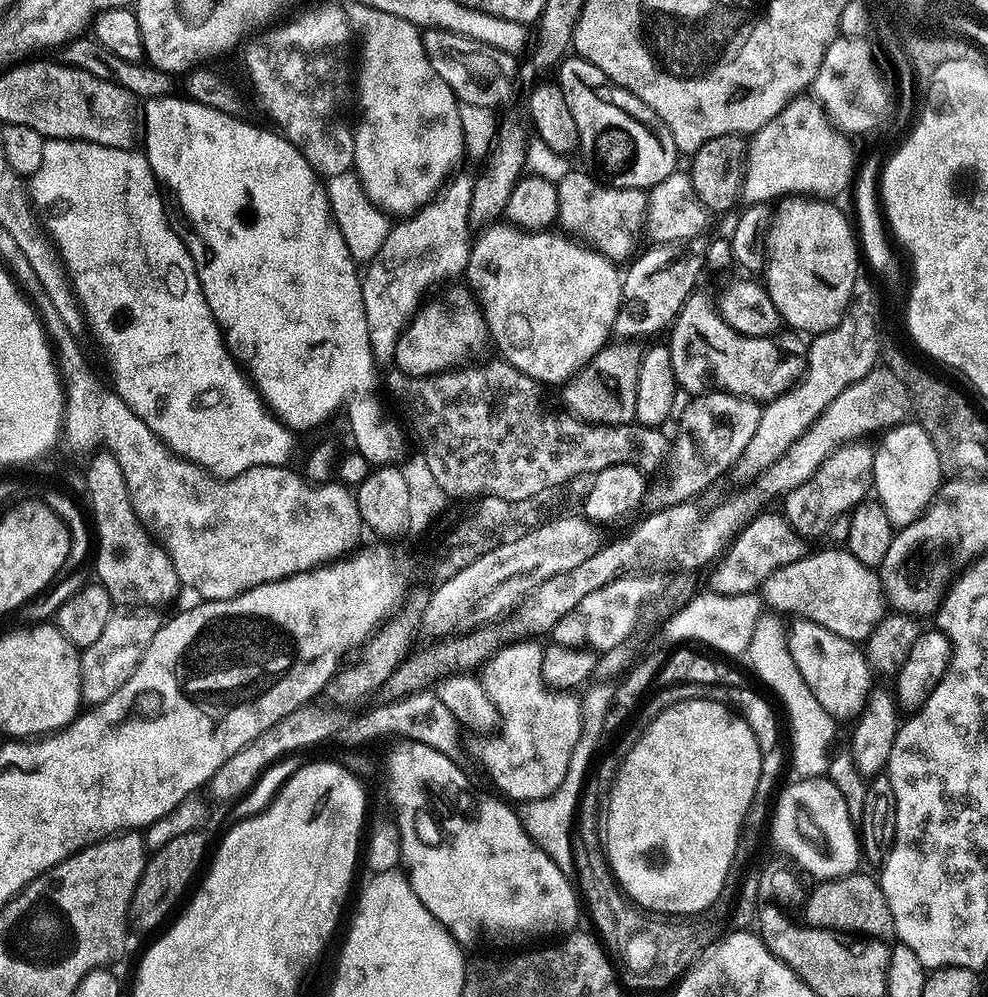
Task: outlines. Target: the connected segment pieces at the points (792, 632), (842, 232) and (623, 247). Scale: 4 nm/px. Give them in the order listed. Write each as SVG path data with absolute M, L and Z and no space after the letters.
M793 619L787 634L793 662L810 686L810 693L818 698L818 706L837 722L855 721L868 707L868 695L874 691L874 673L863 647L857 641L842 638L809 620Z
M802 195L789 196L779 201L772 227L768 229L766 249L766 287L781 321L800 332L819 334L828 332L842 322L845 310L852 303L854 282L858 278L861 257L858 255L858 240L853 225L835 208L835 203L824 198L809 198Z
M571 170L556 184L556 220L559 226L561 224L565 228L561 229L569 237L594 252L601 252L608 260L631 261L637 251L636 235L641 235L644 214L648 209L647 191L642 188L610 188L587 171L584 172Z

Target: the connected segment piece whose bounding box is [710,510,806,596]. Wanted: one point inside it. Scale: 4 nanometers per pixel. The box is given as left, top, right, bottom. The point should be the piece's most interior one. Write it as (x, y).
(767, 542)

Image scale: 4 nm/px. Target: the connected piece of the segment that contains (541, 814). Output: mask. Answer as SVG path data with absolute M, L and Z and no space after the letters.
M604 680L597 681L584 690L586 691L584 696L581 695L579 699L581 724L579 738L574 744L573 753L570 754L566 777L554 794L550 794L544 799L527 801L519 809L520 820L523 822L528 836L555 862L560 870L568 875L573 873L572 845L574 842L566 842L566 830L554 830L552 832L552 816L568 816L568 814L576 813L576 809L579 807L580 794L583 791L583 784L587 779L594 758L592 754L606 732L603 728L604 719L606 719L607 712L614 703L615 690L616 686L613 683Z

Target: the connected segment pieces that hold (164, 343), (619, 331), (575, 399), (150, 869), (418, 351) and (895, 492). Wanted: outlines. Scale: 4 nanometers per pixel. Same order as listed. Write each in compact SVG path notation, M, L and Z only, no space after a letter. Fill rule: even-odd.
M45 139L42 150L42 166L30 178L30 195L33 209L42 217L42 228L50 237L63 260L67 276L71 280L72 290L75 292L87 327L96 335L104 356L108 359L108 368L112 371L111 387L134 410L146 426L150 426L152 433L157 436L168 449L183 460L189 460L200 468L205 468L209 474L217 478L231 478L240 476L246 470L258 466L284 466L292 456L293 433L285 424L281 424L270 411L267 404L260 398L251 380L242 371L241 365L228 352L224 345L224 336L216 325L214 314L210 314L210 306L206 306L206 298L202 294L202 286L198 282L196 267L188 247L184 245L181 233L175 232L168 225L168 216L164 213L164 200L161 185L152 172L152 167L143 151L131 148L111 148L98 146L94 142L85 140L49 140Z
M684 252L677 258L675 265L666 267L662 272L648 273L647 258L639 256L637 255L622 272L620 309L612 327L613 333L620 338L652 336L655 332L662 331L664 327L665 331L675 321L676 315L680 313L689 296L697 291L699 272L704 268L701 257L692 258L690 253Z
M636 342L609 343L575 377L563 385L567 411L590 424L630 424L636 418L636 387L641 345Z
M200 830L178 834L178 838L170 838L170 842L166 842L166 846L155 849L149 855L142 870L142 878L138 878L138 886L134 890L128 907L128 923L133 929L155 933L169 919L168 911L176 903L178 903L177 905L181 903L180 895L184 891L186 891L185 893L189 891L188 883L192 879L194 879L193 881L197 879L198 873L205 863L204 834ZM200 863L202 863L201 868ZM196 871L198 871L197 876ZM160 923L162 924L159 926Z
M456 282L444 290L437 300L421 303L408 327L400 333L394 364L406 376L435 376L438 372L447 372L489 339L488 323L471 288Z
M905 422L896 425L895 428L887 429L879 437L880 445L875 445L873 454L873 484L875 499L886 510L886 518L892 523L893 529L899 530L910 526L912 522L921 516L942 483L942 469L938 450L934 450L934 442L930 442L930 434L922 430L922 426L915 422Z

